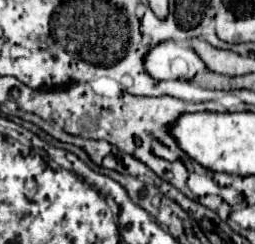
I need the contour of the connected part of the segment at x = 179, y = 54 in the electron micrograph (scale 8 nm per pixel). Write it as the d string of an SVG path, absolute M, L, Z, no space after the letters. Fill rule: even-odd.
M163 41L147 53L145 69L155 79L193 79L207 65L193 49Z

